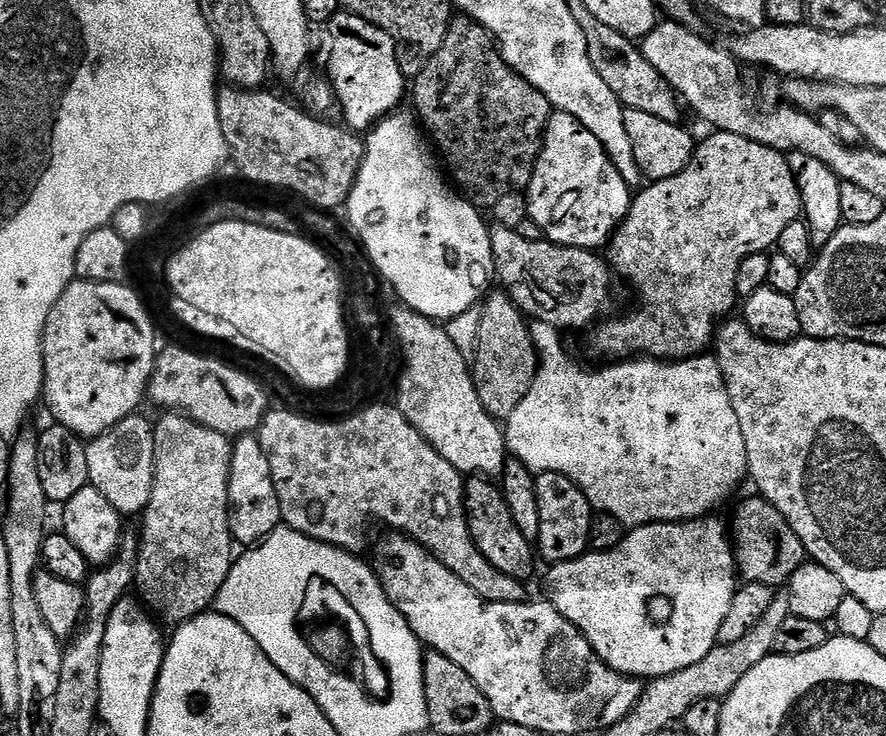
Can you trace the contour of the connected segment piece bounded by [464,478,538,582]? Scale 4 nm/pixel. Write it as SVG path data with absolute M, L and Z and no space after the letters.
M472 478L465 483L464 513L470 526L470 534L484 557L498 566L502 574L510 574L510 578L528 582L536 572L536 564L538 565L533 541L522 538L522 530L514 526L514 518L510 514L510 506L506 506L506 498L491 479Z

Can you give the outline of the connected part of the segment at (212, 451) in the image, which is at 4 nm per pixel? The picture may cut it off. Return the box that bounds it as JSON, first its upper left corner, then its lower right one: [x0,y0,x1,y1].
[135,414,234,626]

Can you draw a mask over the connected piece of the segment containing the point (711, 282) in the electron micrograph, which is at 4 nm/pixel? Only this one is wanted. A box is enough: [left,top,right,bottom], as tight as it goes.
[588,131,802,362]

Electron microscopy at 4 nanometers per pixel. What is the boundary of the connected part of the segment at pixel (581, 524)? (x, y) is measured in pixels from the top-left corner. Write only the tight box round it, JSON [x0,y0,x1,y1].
[535,472,594,565]

